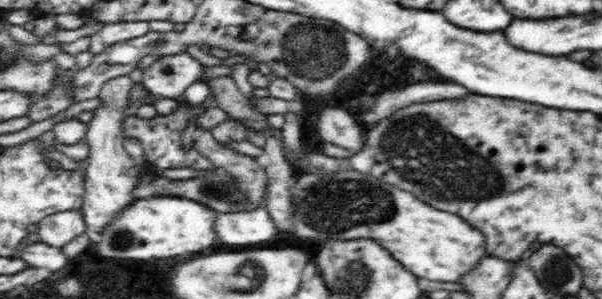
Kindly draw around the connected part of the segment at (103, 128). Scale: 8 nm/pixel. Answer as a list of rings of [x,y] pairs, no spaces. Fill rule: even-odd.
[[[129,75],[118,76],[105,82],[98,96],[102,104],[94,110],[94,116],[88,122],[86,130],[85,139],[90,154],[89,165],[84,173],[85,192],[81,209],[86,226],[99,233],[121,209],[137,200],[132,190],[139,185],[140,177],[129,173],[129,169],[135,166],[135,159],[123,147],[123,140],[126,139],[123,133],[123,120],[126,118],[123,110],[130,104],[133,85]]]

